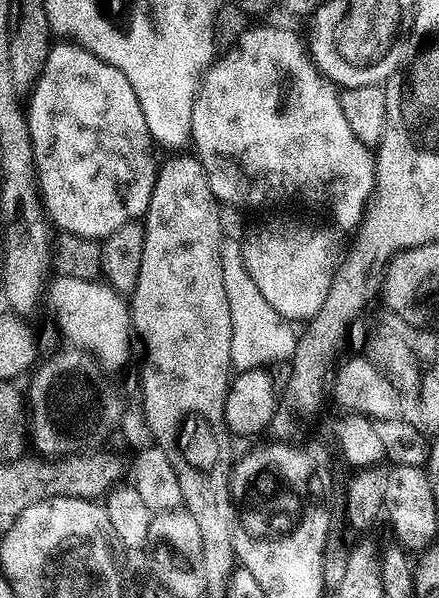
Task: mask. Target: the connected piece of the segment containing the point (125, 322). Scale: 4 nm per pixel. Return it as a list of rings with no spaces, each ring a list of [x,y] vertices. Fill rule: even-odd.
[[[53,275],[46,284],[46,304],[52,307],[60,328],[73,340],[77,349],[92,353],[109,369],[120,368],[132,352],[132,314],[121,293],[99,279],[82,280]],[[112,367],[112,368],[111,368]]]

